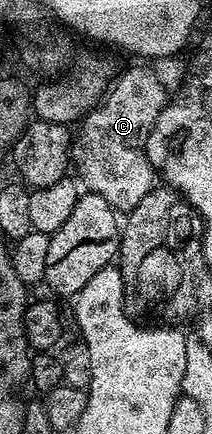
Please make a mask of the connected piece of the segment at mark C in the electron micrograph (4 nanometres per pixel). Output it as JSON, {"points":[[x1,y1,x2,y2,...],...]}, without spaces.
{"points":[[129,68,117,81,114,79,112,81,111,87,102,95,99,103,80,121,79,127,81,127,81,149,76,149,75,152,75,172,77,168,76,175,79,177,80,183,84,185,86,189,95,194,99,194,103,198,107,198,107,202,120,213,128,214,135,206,139,205,142,201,143,196,151,191,155,187,155,180,153,180,153,168,149,163,151,163,151,157,146,152,146,148,149,142,149,135,151,130,155,126,155,122,159,118,161,111,165,109,167,103,167,95,165,96,165,88,161,85,161,80,152,72,149,68]]}

